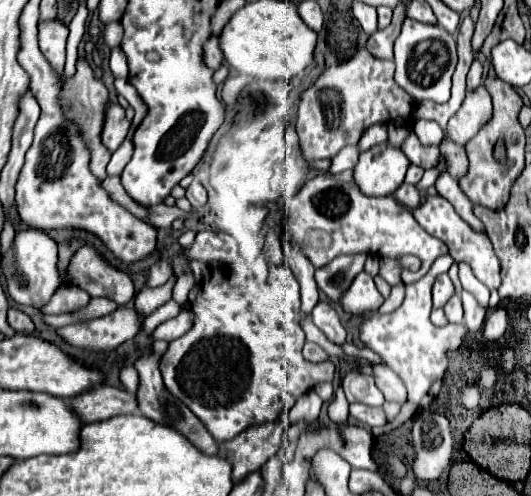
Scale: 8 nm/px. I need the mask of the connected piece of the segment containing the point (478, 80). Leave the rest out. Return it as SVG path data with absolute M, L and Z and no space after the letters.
M474 60L472 66L470 66L470 72L468 72L468 90L478 88L482 84L482 74L484 74L482 62L480 60Z

